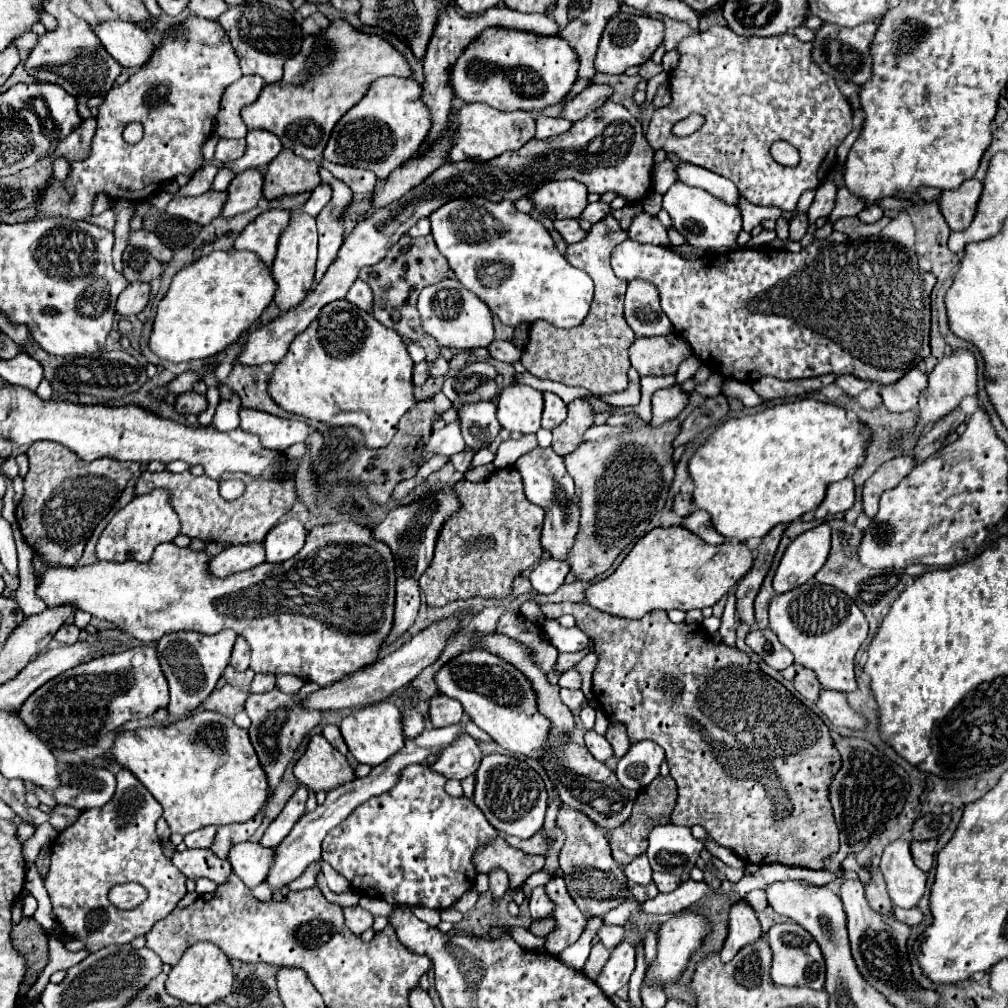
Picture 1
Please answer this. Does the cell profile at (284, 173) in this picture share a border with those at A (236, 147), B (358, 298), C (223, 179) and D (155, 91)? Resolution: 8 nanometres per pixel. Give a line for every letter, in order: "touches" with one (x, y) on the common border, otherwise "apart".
A: apart
B: apart
C: apart
D: apart

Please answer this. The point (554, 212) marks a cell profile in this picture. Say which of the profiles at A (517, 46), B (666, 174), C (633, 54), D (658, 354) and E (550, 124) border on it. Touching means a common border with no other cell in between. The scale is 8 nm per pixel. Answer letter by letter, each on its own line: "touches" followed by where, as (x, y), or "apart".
A: apart
B: apart
C: apart
D: apart
E: apart

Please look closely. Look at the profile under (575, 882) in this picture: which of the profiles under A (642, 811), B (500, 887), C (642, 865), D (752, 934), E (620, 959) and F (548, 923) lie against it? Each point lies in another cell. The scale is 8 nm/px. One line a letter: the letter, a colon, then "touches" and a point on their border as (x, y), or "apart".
A: touches (611, 852)
B: apart
C: touches (626, 875)
D: apart
E: apart
F: apart

